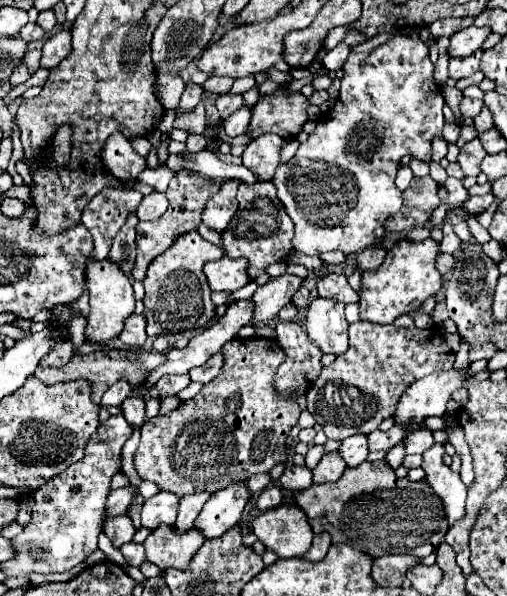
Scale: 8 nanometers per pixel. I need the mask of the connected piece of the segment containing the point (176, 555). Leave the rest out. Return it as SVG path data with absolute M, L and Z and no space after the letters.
M162 524L156 528L156 532L150 532L150 536L144 542L146 560L154 562L162 570L166 568L186 570L190 558L196 554L202 542L204 536L200 536L196 528L190 528L188 532L184 532L184 536L176 536L176 532L172 532L172 526Z

